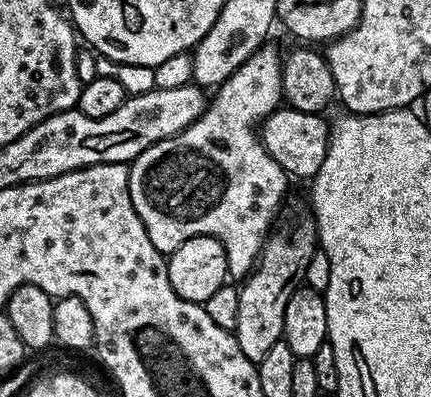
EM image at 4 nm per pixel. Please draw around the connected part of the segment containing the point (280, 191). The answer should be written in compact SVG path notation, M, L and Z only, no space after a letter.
M272 43L259 46L222 85L216 86L214 97L208 98L205 110L186 129L147 147L147 151L129 165L131 203L135 203L135 211L159 252L174 253L192 237L214 237L225 248L230 278L244 279L253 272L265 239L278 220L281 200L291 184L289 174L262 147L259 132L261 122L268 119L283 101L282 60L282 50L277 50Z

